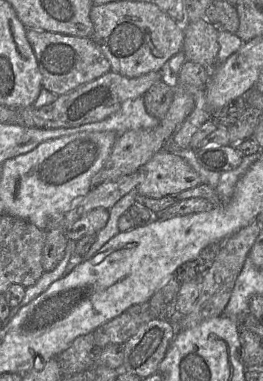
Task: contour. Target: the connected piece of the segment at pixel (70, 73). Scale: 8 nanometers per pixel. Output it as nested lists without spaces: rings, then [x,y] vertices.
[[[27,29],[26,37],[36,57],[42,88],[56,96],[67,94],[111,71],[109,61],[90,38],[36,29]]]

